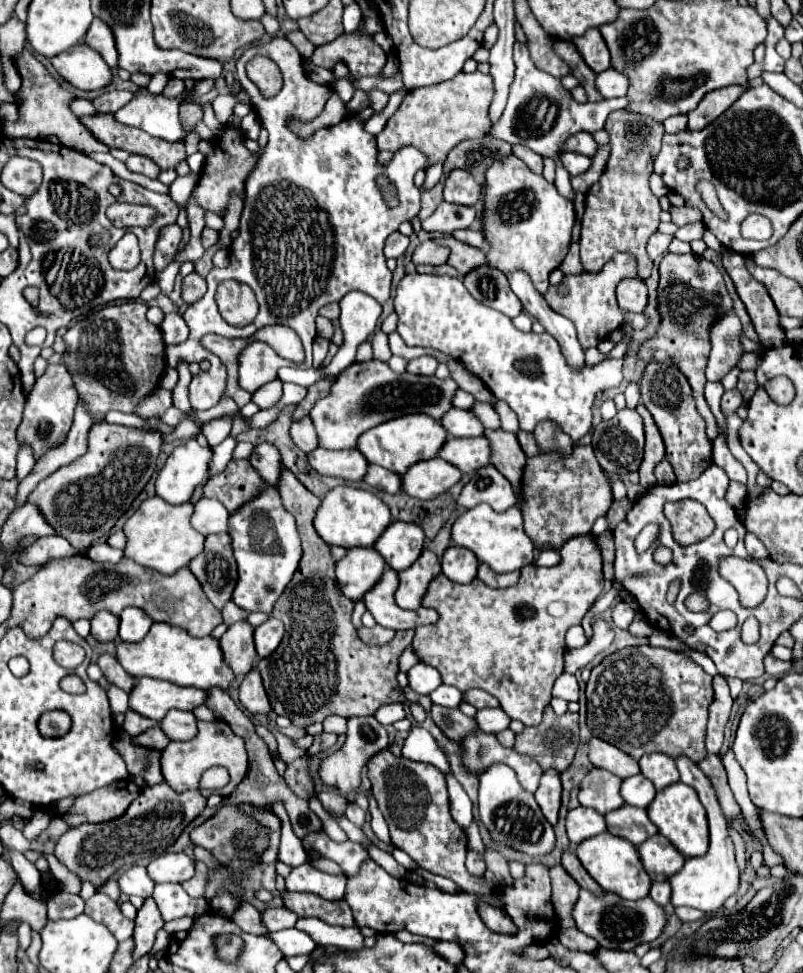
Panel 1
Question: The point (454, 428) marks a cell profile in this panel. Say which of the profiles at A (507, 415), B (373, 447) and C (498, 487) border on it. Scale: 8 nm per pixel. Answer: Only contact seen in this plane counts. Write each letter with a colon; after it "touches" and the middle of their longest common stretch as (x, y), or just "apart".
A: apart
B: touches (444, 428)
C: apart

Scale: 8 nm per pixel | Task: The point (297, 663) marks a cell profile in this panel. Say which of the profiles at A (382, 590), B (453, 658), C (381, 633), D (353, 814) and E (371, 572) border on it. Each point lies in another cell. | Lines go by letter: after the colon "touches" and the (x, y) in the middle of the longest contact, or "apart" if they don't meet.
A: touches (404, 629)
B: touches (413, 636)
C: touches (373, 644)
D: apart
E: touches (339, 584)

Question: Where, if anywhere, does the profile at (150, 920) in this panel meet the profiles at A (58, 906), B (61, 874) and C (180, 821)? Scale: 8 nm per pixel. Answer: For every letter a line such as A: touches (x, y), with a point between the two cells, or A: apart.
A: apart
B: apart
C: apart

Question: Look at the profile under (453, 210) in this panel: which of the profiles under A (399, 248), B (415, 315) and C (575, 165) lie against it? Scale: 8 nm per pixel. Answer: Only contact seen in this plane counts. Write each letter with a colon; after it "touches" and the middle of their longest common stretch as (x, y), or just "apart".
A: apart
B: apart
C: apart

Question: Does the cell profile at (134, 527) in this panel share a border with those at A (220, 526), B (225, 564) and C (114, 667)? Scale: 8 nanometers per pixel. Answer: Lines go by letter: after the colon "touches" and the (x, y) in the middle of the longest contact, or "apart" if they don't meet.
A: touches (192, 525)
B: touches (198, 553)
C: apart

